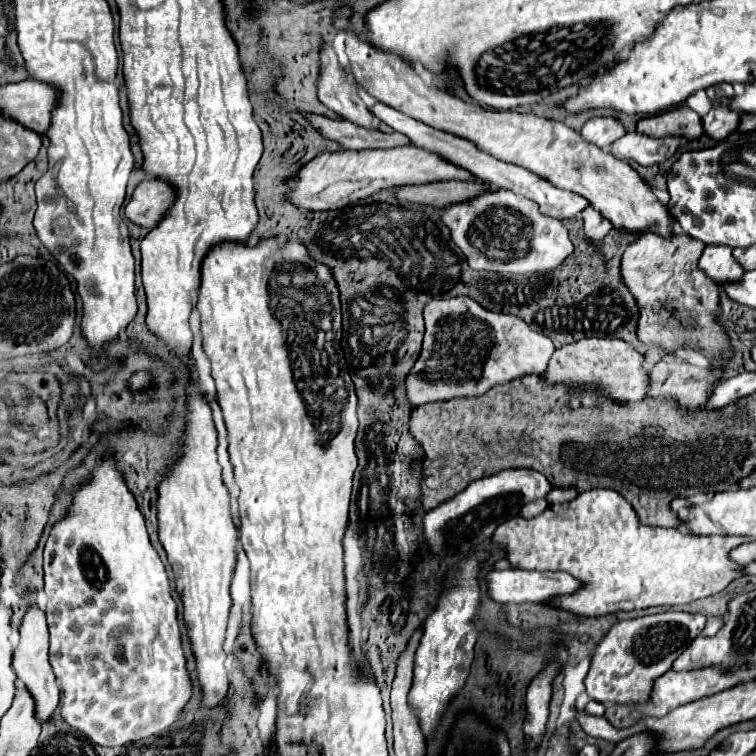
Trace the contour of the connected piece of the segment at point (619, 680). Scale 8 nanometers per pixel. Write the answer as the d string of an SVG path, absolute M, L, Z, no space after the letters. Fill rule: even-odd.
M664 612L614 624L592 654L590 670L584 678L588 696L608 705L646 702L652 682L670 670L672 662L702 632L704 624L706 616L688 612Z

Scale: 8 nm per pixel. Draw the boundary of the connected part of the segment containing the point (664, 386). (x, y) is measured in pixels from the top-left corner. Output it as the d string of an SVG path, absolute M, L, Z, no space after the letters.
M660 360L648 370L648 392L644 400L650 398L674 398L678 408L696 410L702 408L708 400L710 384L720 376L720 372L708 374L708 370L700 370L684 360L664 362Z

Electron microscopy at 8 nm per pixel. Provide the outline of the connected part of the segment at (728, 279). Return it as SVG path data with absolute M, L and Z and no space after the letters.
M706 246L700 258L700 270L704 270L720 288L726 284L740 284L744 270L736 264L732 248L728 246Z

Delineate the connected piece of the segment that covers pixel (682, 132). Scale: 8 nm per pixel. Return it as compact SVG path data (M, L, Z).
M680 106L674 112L664 112L650 116L646 120L638 120L636 124L638 134L646 134L652 138L664 138L664 136L682 136L686 140L698 140L702 130L702 120L696 112Z

